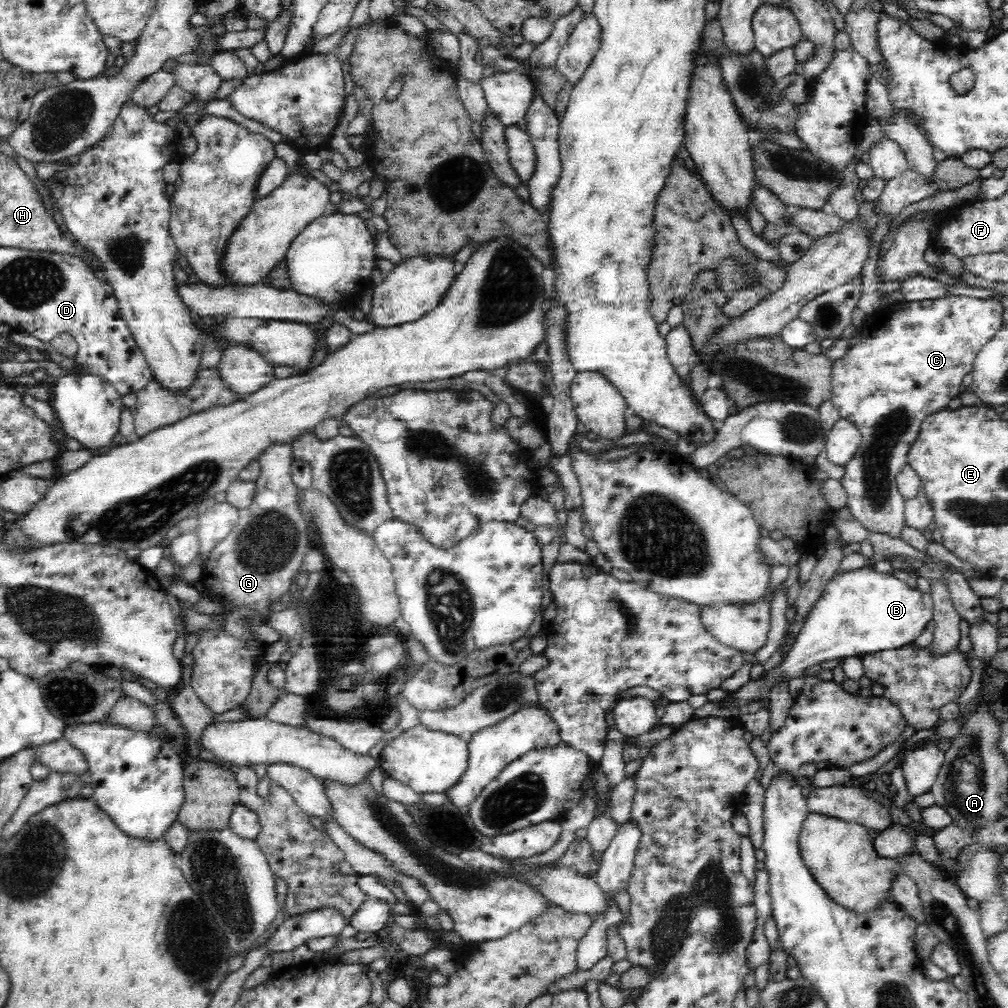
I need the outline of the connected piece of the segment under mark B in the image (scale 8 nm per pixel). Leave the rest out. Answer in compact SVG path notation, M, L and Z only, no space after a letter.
M866 566L837 573L810 608L802 628L799 628L790 650L783 654L780 663L764 670L756 679L749 679L740 689L729 692L726 699L714 702L714 705L745 711L748 704L767 699L780 681L804 677L806 670L815 664L892 650L912 643L932 618L930 594L917 588L911 589L892 573L879 573L874 567Z

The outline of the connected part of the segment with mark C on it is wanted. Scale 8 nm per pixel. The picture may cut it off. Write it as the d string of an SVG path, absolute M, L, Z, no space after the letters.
M948 295L937 297L936 300L919 300L914 302L900 301L886 305L876 314L870 315L862 325L861 339L855 345L850 346L847 354L838 360L833 361L832 367L832 398L833 406L837 409L841 418L851 421L861 433L861 444L855 456L845 464L845 474L841 479L842 487L847 495L846 507L852 513L852 517L869 533L878 533L886 535L889 538L901 538L904 524L905 502L903 496L900 496L897 488L896 478L907 463L907 453L919 436L920 426L928 416L935 415L942 409L946 409L952 398L958 397L962 378L966 376L973 368L973 362L980 349L1000 330L1005 322L1006 315L1002 305L998 301L991 299L978 299L964 295Z

